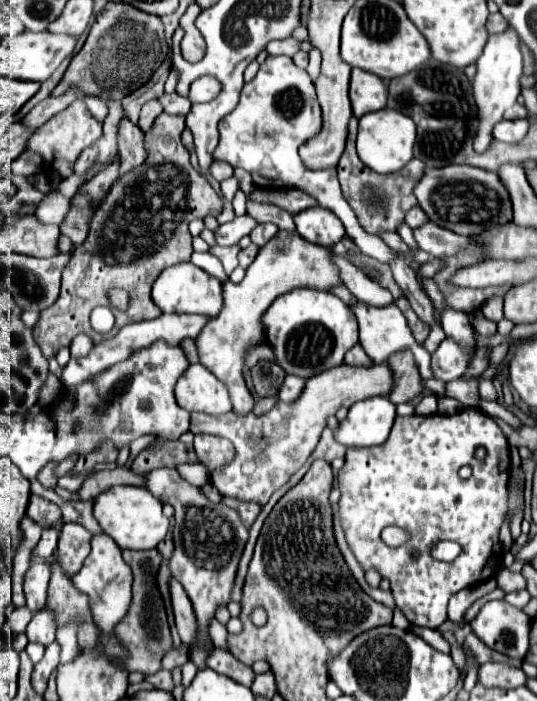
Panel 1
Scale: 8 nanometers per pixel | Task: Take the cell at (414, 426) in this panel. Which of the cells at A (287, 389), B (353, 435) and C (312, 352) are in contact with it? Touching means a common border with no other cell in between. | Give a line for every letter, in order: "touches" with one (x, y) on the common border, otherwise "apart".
A: apart
B: touches (377, 444)
C: apart

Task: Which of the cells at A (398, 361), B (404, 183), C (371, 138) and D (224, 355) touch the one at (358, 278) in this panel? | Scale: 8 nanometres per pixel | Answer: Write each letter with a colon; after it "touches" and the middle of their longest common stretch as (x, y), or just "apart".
A: apart
B: apart
C: apart
D: touches (338, 267)

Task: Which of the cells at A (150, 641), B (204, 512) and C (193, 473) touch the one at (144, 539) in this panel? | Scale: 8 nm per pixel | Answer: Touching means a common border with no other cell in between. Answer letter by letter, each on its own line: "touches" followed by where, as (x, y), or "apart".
A: touches (139, 549)
B: touches (153, 494)
C: apart

